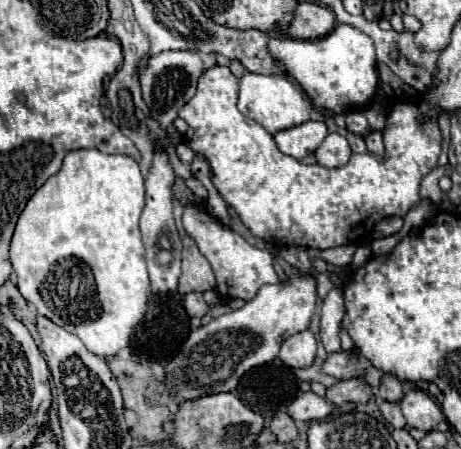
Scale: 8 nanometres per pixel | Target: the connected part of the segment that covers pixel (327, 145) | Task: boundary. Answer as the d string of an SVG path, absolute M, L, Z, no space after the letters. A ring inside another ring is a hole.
M333 132L315 150L315 156L317 156L317 162L321 166L325 166L325 168L337 168L337 166L345 166L349 162L351 148L349 148L349 142L347 142L345 136Z

